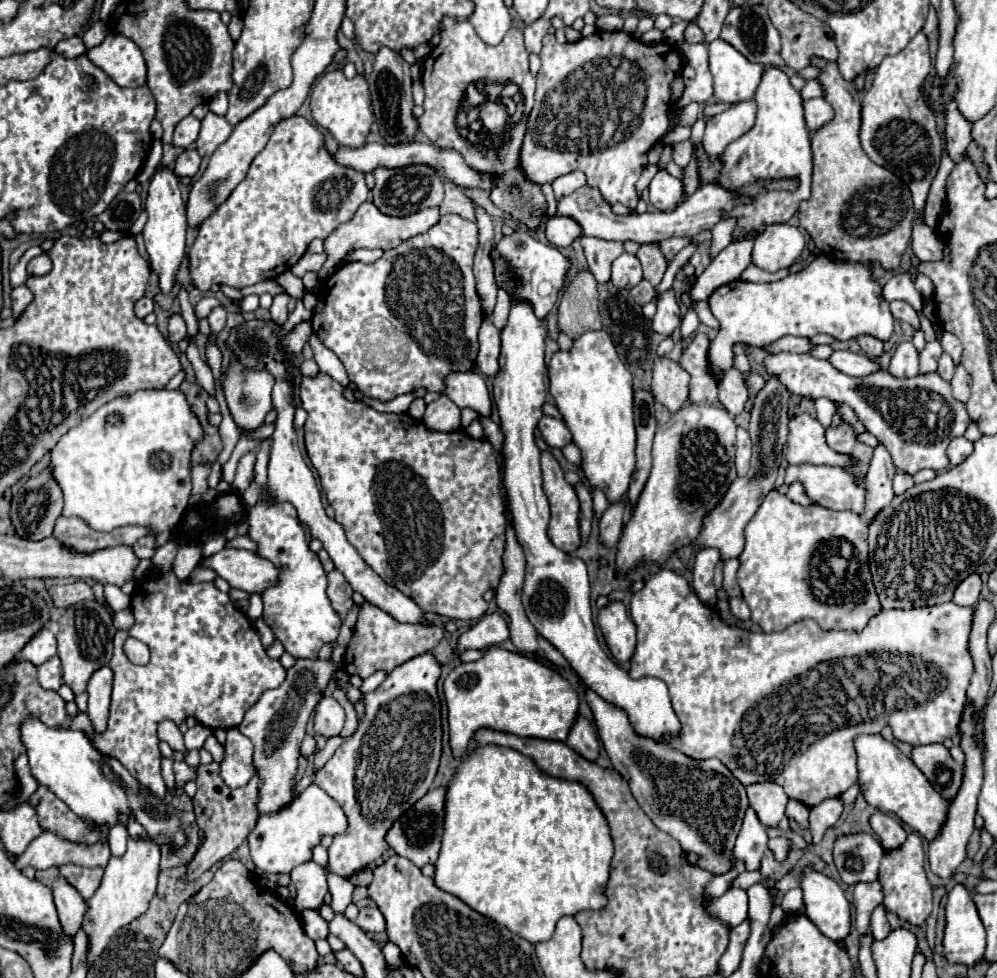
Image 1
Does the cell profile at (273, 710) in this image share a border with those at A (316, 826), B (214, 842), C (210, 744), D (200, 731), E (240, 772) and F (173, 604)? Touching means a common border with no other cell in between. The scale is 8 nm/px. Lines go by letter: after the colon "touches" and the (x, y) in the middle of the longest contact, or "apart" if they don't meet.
A: touches (280, 808)
B: touches (258, 792)
C: apart
D: apart
E: touches (252, 745)
F: touches (260, 696)

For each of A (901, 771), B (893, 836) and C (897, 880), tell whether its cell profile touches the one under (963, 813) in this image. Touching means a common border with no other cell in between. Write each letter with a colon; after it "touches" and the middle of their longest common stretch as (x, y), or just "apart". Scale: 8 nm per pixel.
A: touches (940, 824)
B: apart
C: touches (925, 850)

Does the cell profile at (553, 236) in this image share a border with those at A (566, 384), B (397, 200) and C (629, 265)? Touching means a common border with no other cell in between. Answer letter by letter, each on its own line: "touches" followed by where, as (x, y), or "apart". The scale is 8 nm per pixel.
A: apart
B: apart
C: apart

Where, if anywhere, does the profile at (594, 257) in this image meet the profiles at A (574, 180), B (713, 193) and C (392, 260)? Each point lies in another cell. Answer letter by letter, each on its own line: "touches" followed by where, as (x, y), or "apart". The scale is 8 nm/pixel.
A: apart
B: touches (601, 238)
C: apart

